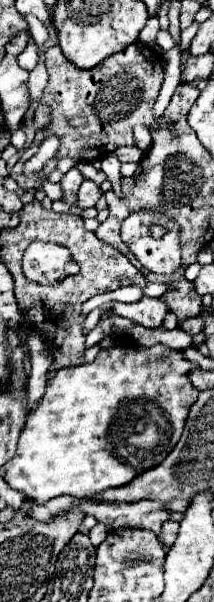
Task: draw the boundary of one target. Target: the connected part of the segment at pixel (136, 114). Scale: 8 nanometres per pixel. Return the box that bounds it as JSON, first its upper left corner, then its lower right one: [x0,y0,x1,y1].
[19,42,163,164]

